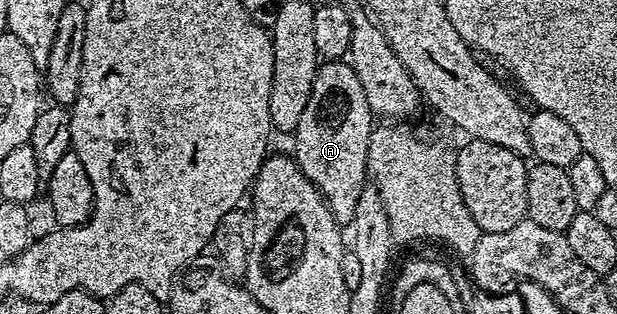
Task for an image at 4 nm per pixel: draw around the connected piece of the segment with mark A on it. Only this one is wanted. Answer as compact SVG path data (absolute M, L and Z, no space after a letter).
M347 59L323 61L316 69L310 102L302 110L291 151L297 166L314 182L341 226L354 225L358 198L362 198L362 190L369 183L368 151L373 131L370 102L366 102L362 82L358 82L351 63Z

